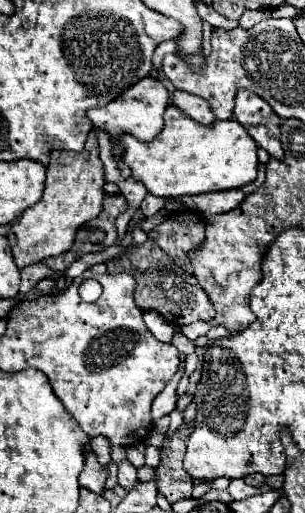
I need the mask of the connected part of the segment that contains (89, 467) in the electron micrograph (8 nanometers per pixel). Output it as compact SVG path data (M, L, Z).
M84 450L84 470L80 472L80 486L94 494L102 494L106 478L108 478L108 468L100 466L90 450Z

